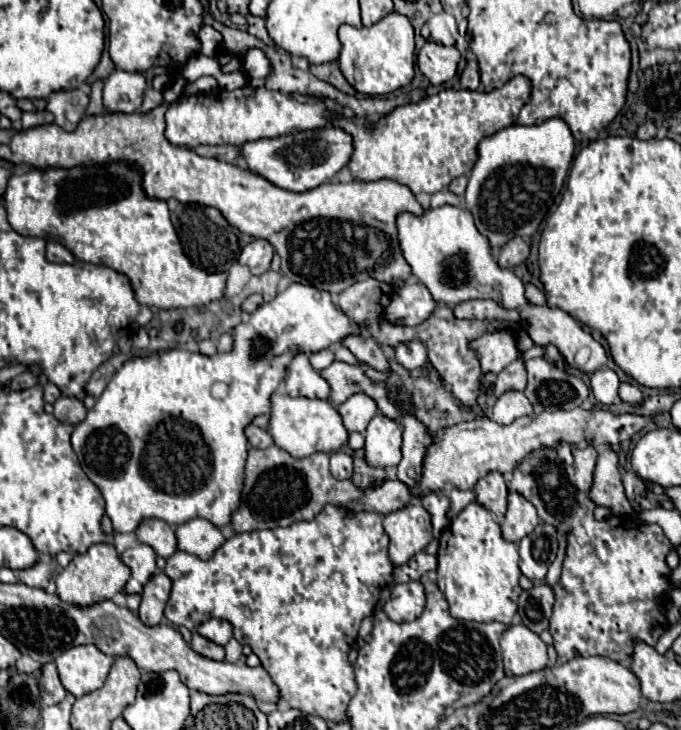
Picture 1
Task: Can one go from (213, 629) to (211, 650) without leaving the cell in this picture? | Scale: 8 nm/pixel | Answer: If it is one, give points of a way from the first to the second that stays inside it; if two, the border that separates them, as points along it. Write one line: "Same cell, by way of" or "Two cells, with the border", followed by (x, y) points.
Two cells, with the border (197, 631), (204, 638), (208, 638), (208, 640), (212, 640), (212, 642), (216, 642), (216, 644), (224, 647)

